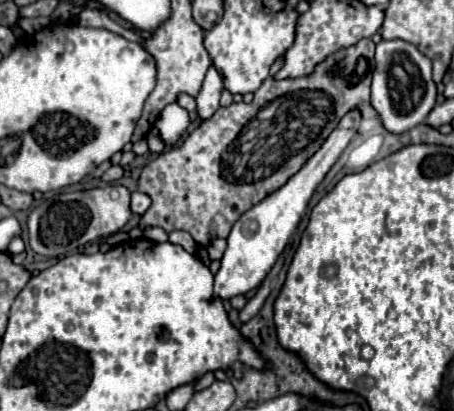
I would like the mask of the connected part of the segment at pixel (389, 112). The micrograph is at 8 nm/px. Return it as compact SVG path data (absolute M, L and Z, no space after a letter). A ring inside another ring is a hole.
M403 39L381 41L375 51L371 105L389 133L403 133L423 123L437 101L437 87L431 77L431 61Z

